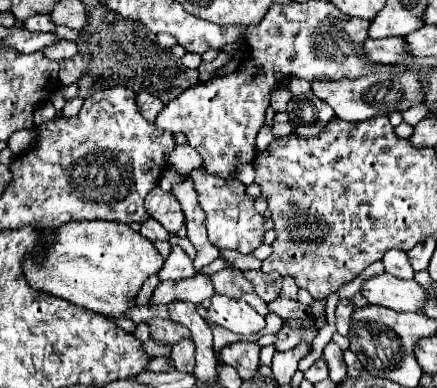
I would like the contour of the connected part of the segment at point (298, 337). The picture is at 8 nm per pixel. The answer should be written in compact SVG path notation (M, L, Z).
M310 318L306 320L284 320L282 328L276 332L276 352L284 352L290 348L296 348L302 340L306 340L310 346L316 336L316 326Z

